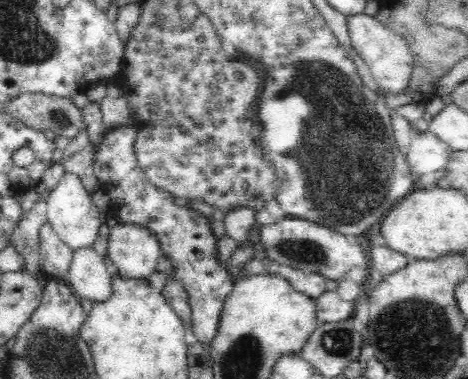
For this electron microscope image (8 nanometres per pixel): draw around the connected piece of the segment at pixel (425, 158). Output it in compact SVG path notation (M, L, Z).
M423 131L413 136L406 160L410 171L417 178L426 173L436 173L445 169L452 152L435 134Z

